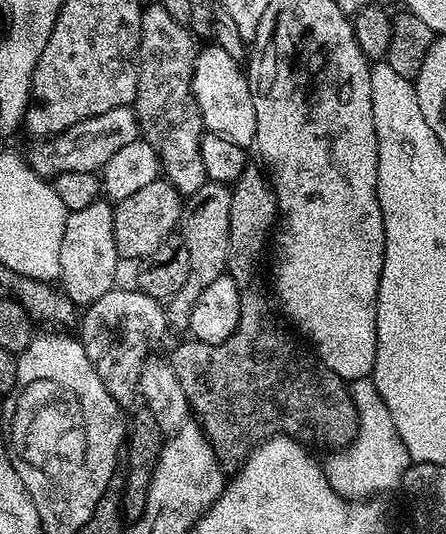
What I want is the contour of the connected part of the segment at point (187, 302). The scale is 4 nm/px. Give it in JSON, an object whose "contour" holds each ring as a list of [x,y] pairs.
{"contour":[[[205,182],[193,196],[187,197],[187,199],[183,201],[178,225],[178,235],[180,239],[184,241],[186,254],[190,254],[190,274],[186,274],[186,286],[182,286],[182,290],[178,290],[178,294],[167,301],[166,315],[168,317],[169,329],[187,329],[188,323],[190,322],[190,310],[194,308],[194,302],[198,298],[198,294],[200,294],[206,286],[210,286],[210,282],[214,282],[214,278],[225,275],[228,267],[228,231],[230,230],[231,197],[232,189],[229,185]]]}

